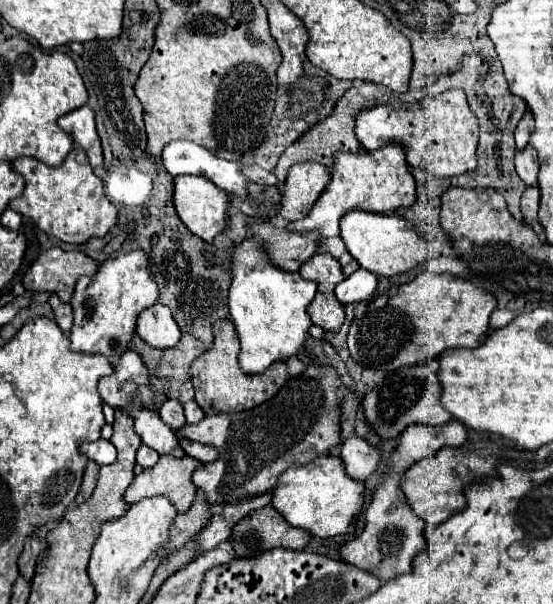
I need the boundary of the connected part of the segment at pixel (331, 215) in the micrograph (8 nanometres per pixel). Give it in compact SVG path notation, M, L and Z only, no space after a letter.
M387 145L383 149L379 149L377 153L335 153L335 165L331 171L331 183L327 185L327 189L319 195L319 199L315 201L313 209L309 211L307 217L303 217L301 221L291 223L287 229L291 233L313 233L319 231L319 245L329 239L329 237L339 237L339 223L341 217L349 211L369 211L369 213L393 213L399 207L411 207L415 203L415 181L413 175L409 173L409 167L405 163L405 153L399 145Z

